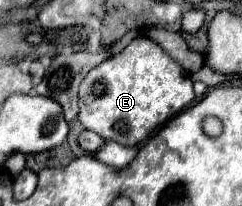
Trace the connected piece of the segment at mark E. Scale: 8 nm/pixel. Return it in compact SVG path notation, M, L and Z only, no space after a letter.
M137 38L123 52L107 58L103 64L93 68L89 76L81 82L79 120L87 130L97 132L105 140L113 140L123 146L141 146L159 126L167 124L193 100L195 100L195 94L193 94L193 82L189 74L169 54L165 54L157 42L149 38Z

